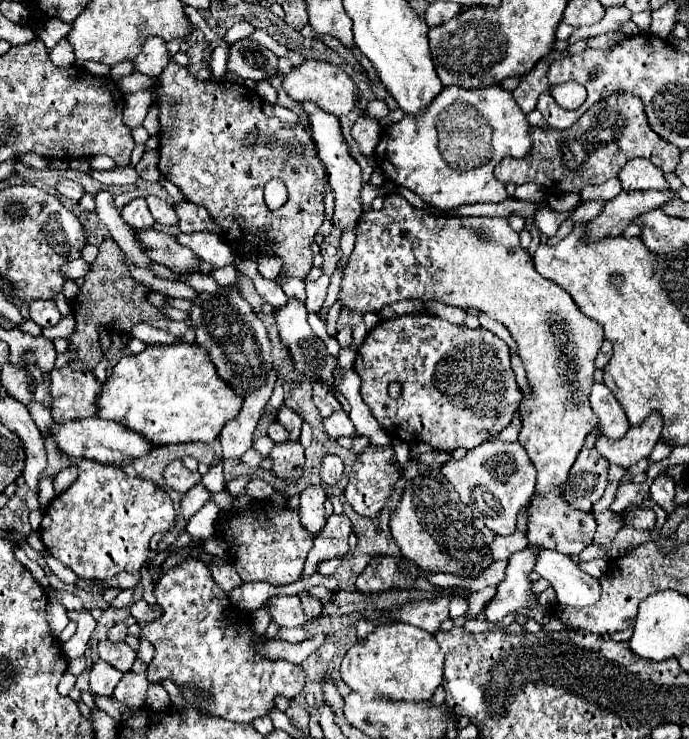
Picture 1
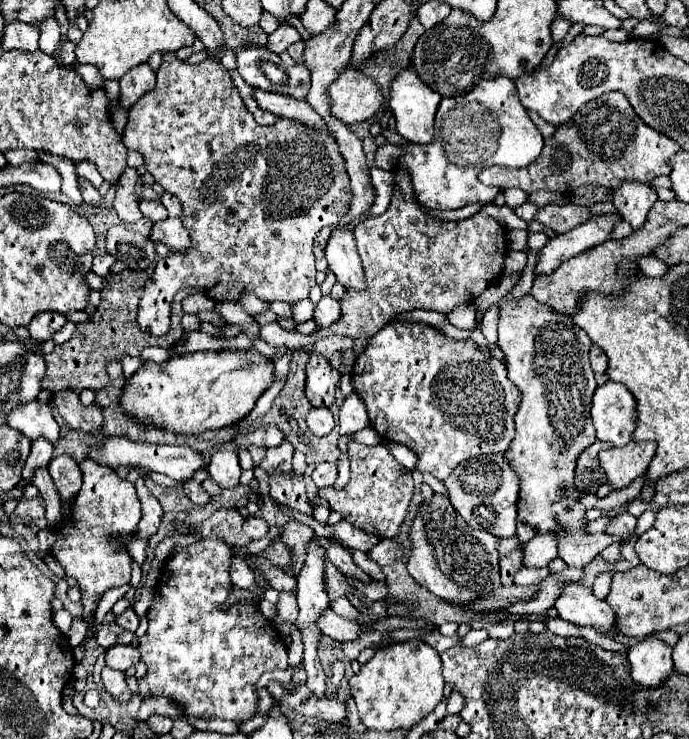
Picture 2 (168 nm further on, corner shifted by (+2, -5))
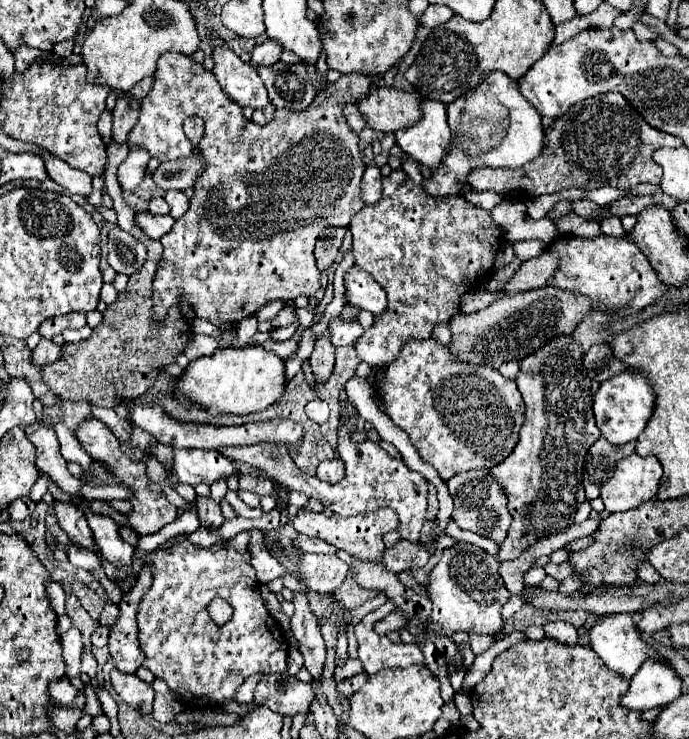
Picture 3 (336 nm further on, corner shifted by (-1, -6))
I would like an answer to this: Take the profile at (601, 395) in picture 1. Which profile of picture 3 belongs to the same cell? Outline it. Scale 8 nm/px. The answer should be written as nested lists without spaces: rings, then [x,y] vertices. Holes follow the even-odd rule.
[[[625,369],[623,373],[607,379],[601,383],[597,395],[593,397],[593,413],[597,417],[597,427],[601,429],[603,437],[613,445],[625,445],[635,441],[639,433],[645,429],[647,421],[653,415],[655,407],[655,391],[651,381],[639,369]]]

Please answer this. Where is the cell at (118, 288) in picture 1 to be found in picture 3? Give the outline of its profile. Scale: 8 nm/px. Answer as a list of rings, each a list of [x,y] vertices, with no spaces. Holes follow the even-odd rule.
[[[159,241],[153,243],[155,247],[147,247],[149,255],[143,267],[129,277],[127,289],[119,293],[119,299],[113,305],[109,305],[101,325],[93,329],[91,337],[81,343],[63,345],[63,357],[41,367],[43,381],[61,401],[85,399],[93,405],[115,407],[115,401],[119,399],[137,399],[155,383],[165,365],[175,363],[175,357],[183,353],[189,343],[191,329],[181,313],[177,315],[177,325],[163,325],[161,329],[153,327],[151,281],[163,251]]]

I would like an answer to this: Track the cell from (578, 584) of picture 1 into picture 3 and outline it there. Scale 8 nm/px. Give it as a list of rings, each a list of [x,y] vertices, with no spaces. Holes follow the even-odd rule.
[[[619,613],[619,615],[607,615],[603,619],[599,619],[591,629],[589,629],[589,637],[591,637],[591,645],[595,649],[595,653],[605,661],[605,665],[615,671],[617,675],[621,675],[623,679],[633,679],[633,675],[639,671],[639,667],[643,665],[643,661],[651,659],[651,661],[661,661],[665,665],[671,667],[669,659],[659,655],[647,641],[641,639],[641,635],[637,633],[635,621],[629,613]]]

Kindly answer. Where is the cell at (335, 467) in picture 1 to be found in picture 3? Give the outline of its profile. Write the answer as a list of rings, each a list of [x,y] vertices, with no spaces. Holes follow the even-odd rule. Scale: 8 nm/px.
[[[339,457],[323,461],[317,467],[317,477],[321,481],[327,481],[327,483],[339,483],[345,477],[345,465],[343,465],[343,461]]]

